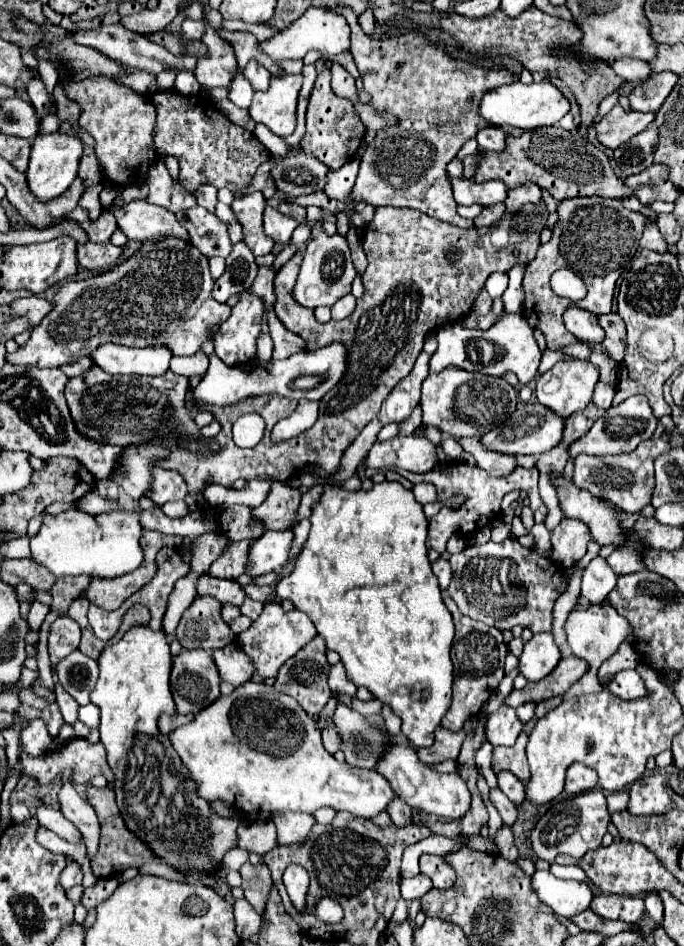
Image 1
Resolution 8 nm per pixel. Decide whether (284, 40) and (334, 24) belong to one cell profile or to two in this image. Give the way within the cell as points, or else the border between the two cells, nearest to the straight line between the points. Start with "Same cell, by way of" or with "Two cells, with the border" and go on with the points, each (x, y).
Same cell, by way of (317, 32)

